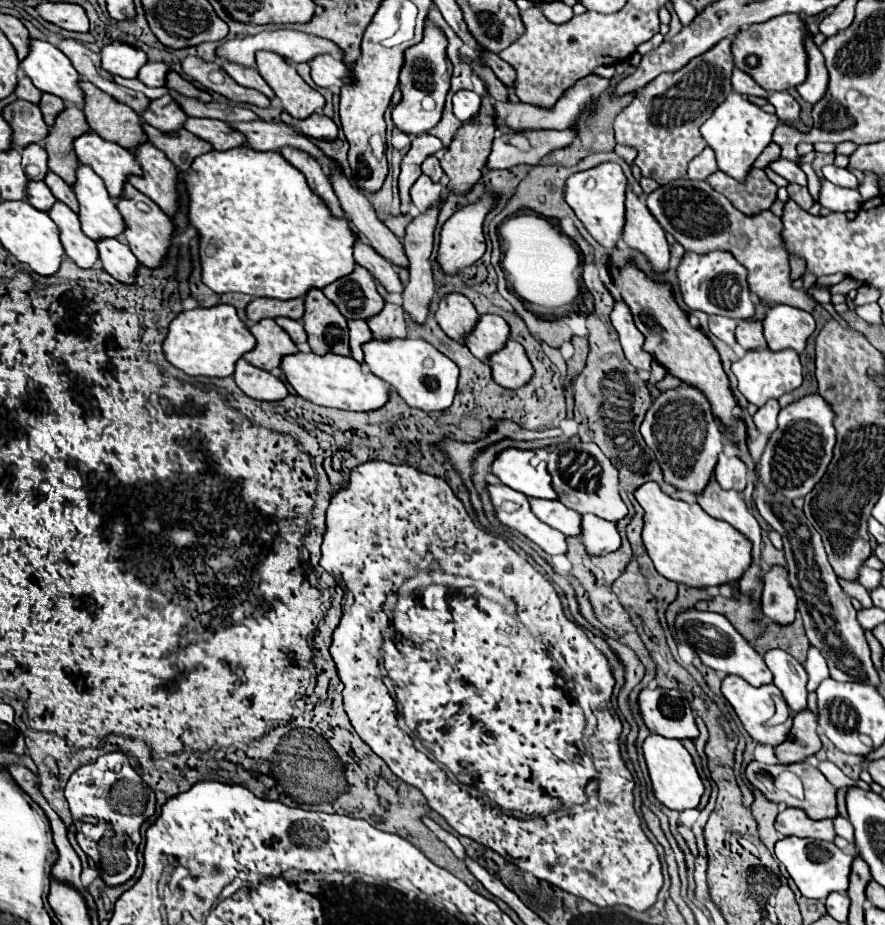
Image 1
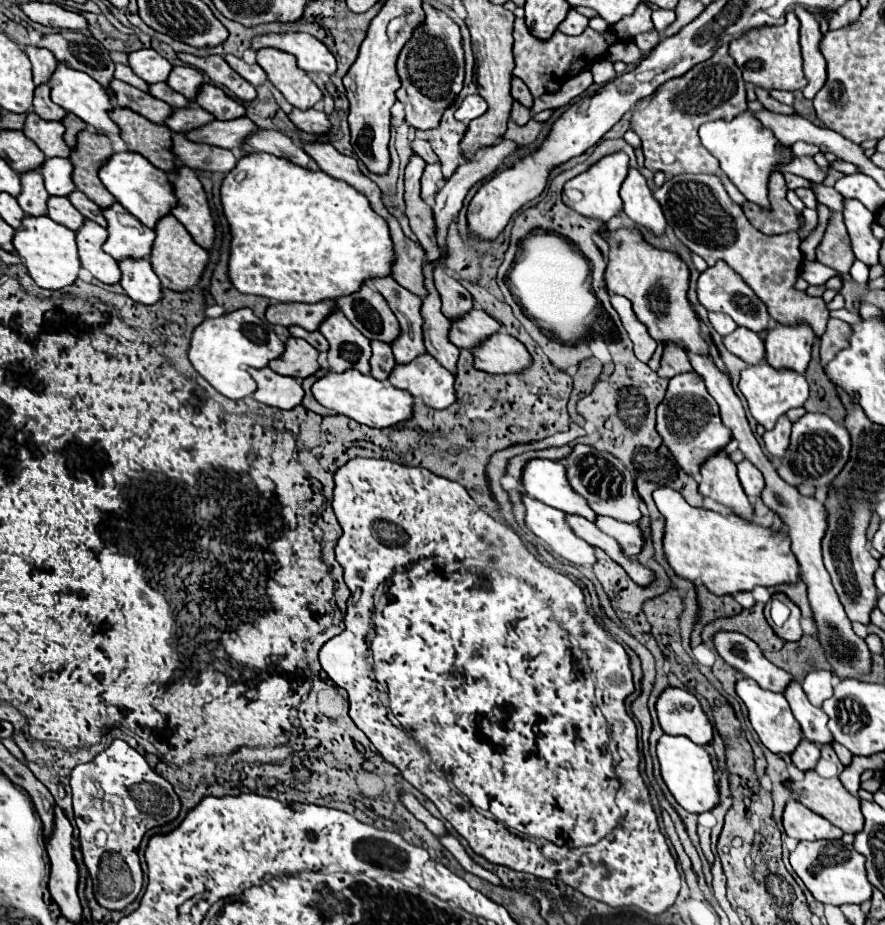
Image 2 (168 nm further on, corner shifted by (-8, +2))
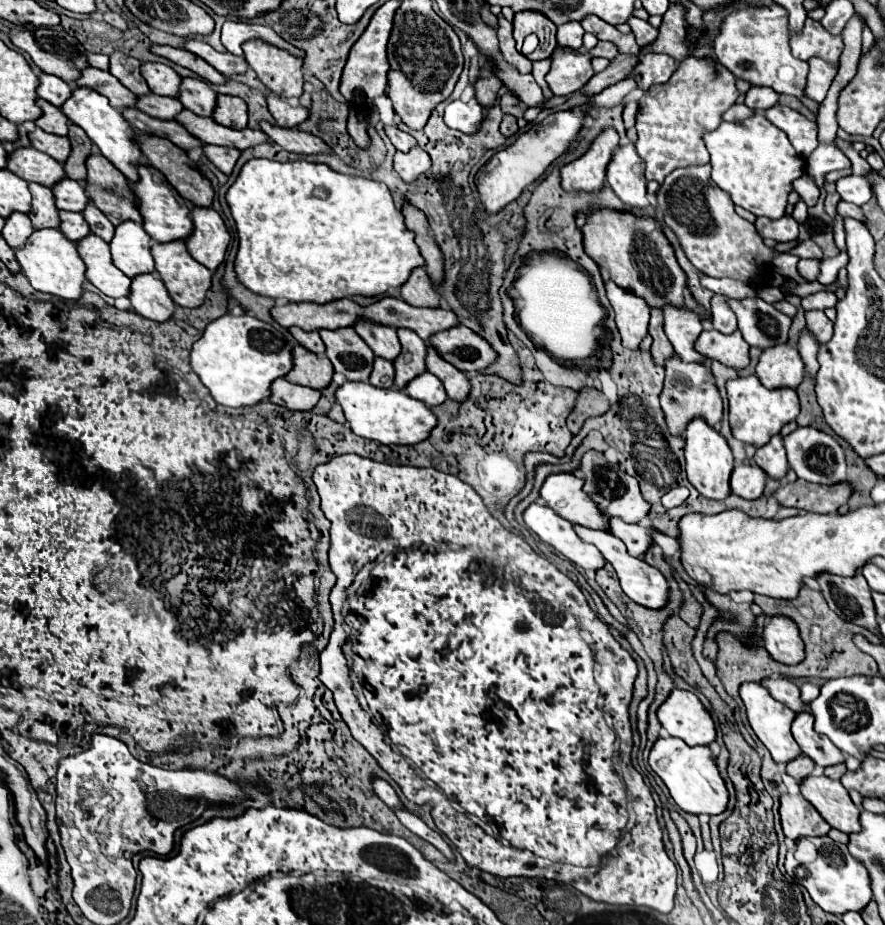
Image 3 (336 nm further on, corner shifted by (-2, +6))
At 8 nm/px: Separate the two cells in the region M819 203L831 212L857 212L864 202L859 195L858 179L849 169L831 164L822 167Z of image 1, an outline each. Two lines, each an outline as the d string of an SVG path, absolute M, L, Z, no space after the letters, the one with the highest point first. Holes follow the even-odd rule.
M834 164L822 167L822 178L827 179L833 185L843 188L858 189L860 185L856 175L851 173L849 169L842 169Z
M820 178L819 203L831 212L857 212L864 202L857 189L833 185L827 179Z

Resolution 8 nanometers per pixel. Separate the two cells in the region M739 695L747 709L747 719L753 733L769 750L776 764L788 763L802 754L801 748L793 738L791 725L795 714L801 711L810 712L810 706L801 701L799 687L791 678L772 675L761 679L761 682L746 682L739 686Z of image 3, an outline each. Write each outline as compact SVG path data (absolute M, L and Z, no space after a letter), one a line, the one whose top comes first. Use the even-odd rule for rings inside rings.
M772 675L761 679L760 684L769 691L771 697L774 697L780 703L784 703L795 714L801 711L810 712L810 706L801 701L799 687L791 681L791 678Z
M746 682L739 686L739 695L744 703L747 719L753 733L757 735L758 740L769 750L771 757L778 763L788 763L802 754L801 748L793 738L791 725L795 712L780 703L774 697L771 697L769 691L763 687L760 682Z

